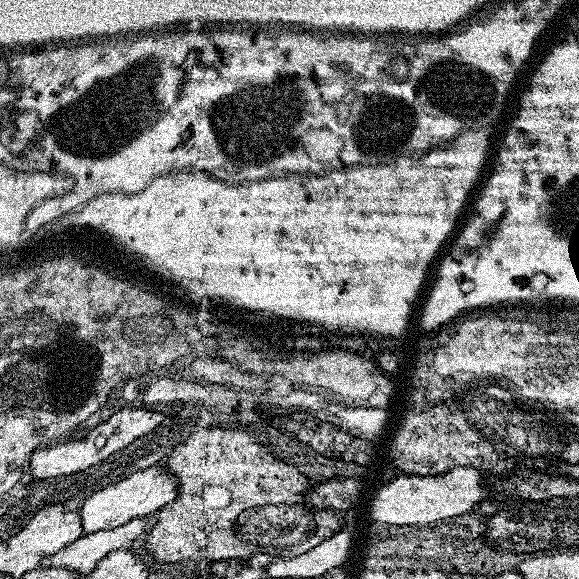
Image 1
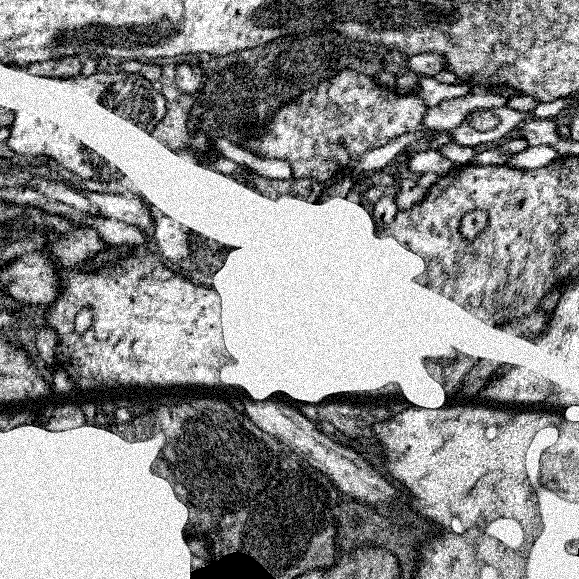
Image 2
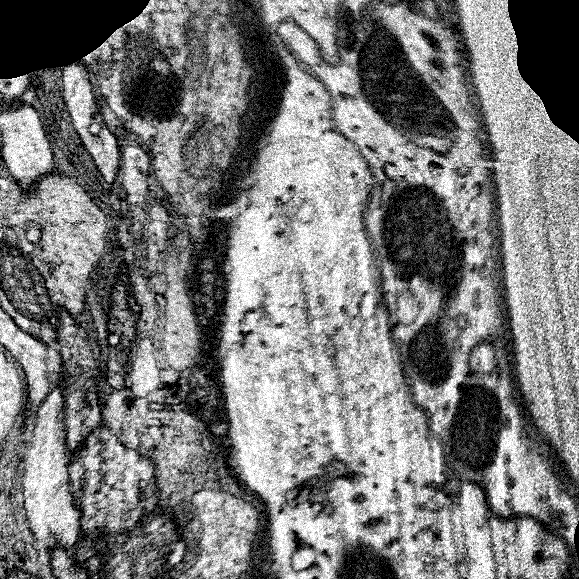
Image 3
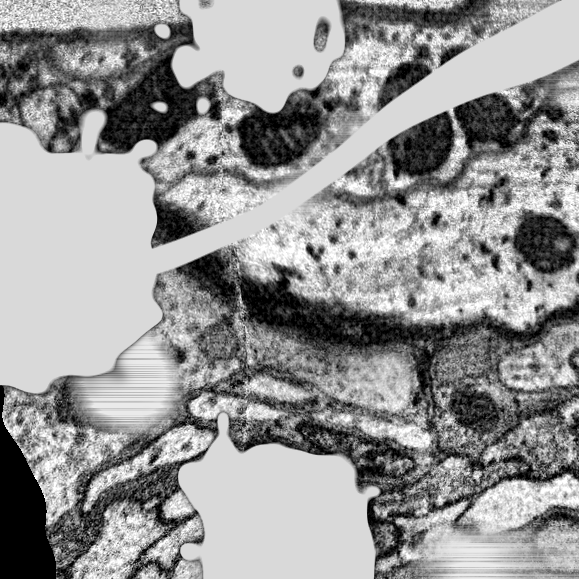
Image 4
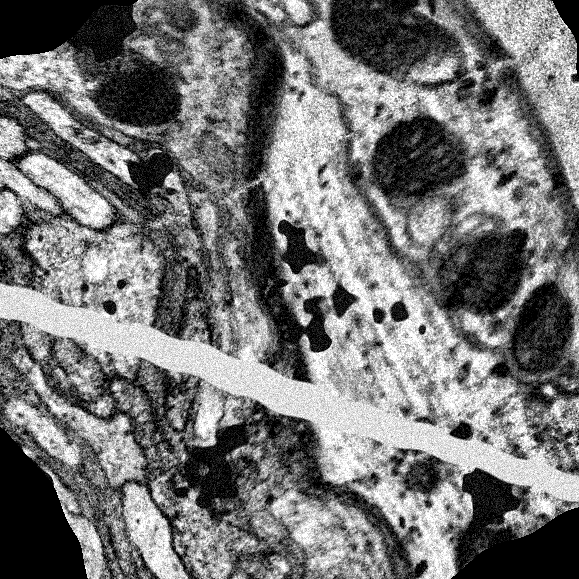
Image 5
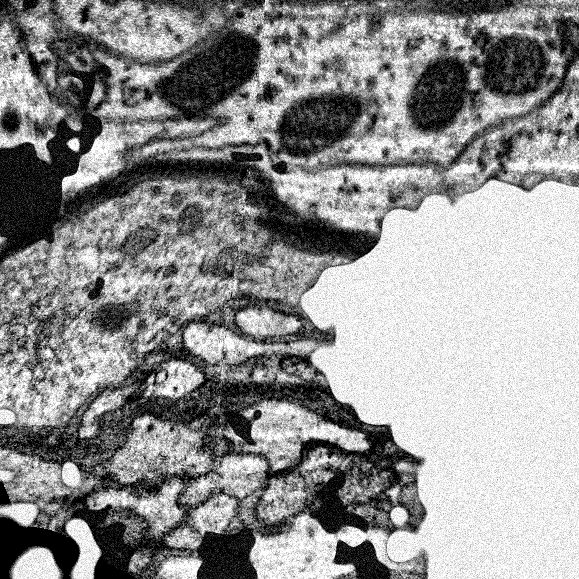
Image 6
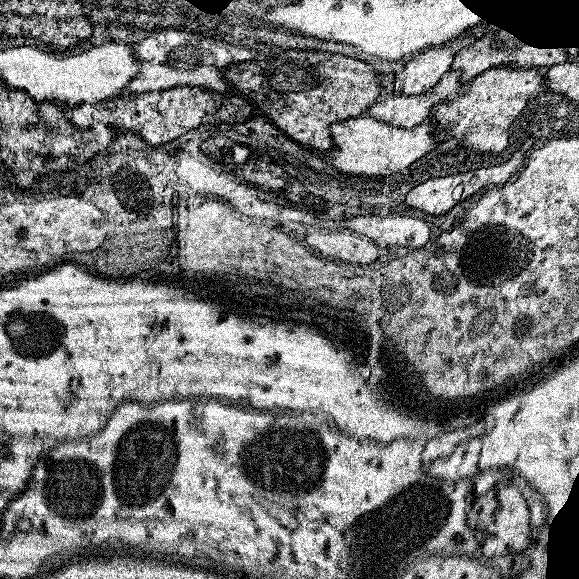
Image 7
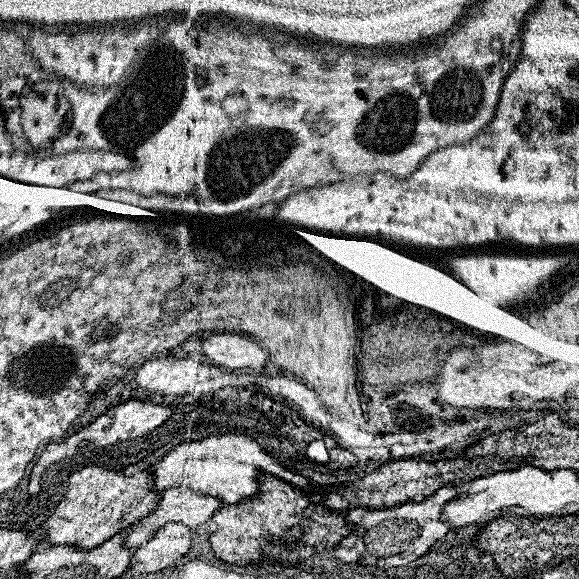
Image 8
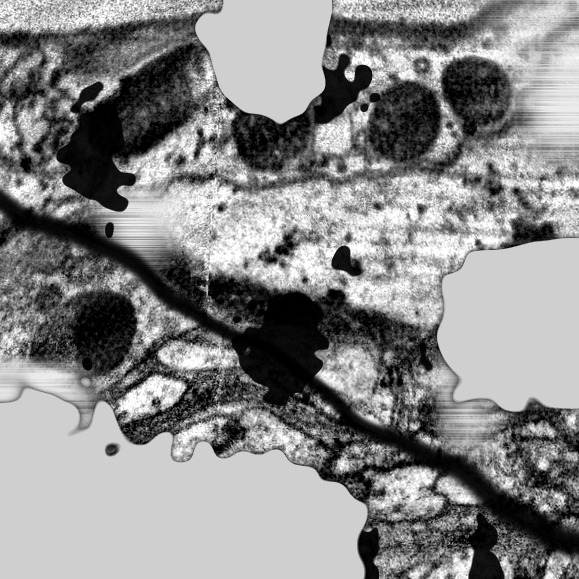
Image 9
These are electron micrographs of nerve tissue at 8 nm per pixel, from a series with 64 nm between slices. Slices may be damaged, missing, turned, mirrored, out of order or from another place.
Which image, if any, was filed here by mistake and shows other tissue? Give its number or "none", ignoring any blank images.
2

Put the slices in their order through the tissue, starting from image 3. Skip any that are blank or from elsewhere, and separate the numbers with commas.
3, 1, 5, 9, 4, 7, 8, 6

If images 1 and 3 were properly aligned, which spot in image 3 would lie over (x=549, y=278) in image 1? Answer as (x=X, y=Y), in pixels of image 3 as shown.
(x=305, y=573)

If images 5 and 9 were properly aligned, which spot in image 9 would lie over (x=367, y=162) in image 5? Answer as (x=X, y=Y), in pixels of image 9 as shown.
(x=250, y=166)

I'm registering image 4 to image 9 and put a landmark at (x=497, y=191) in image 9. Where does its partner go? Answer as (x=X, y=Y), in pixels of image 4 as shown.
(x=503, y=192)

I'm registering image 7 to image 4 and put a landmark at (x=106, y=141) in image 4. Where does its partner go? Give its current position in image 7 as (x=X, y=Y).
(x=457, y=495)

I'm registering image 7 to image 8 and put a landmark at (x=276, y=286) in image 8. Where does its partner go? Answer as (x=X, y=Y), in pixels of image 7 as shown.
(x=275, y=287)

